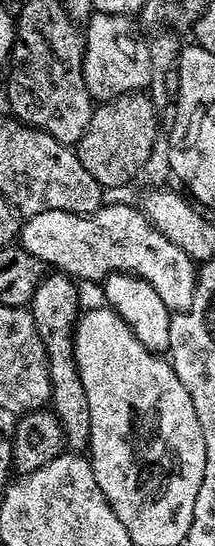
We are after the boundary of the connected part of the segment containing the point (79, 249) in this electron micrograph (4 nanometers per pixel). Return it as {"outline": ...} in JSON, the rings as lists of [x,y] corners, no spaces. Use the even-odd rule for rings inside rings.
{"outline":[[[104,204],[93,214],[71,214],[57,210],[34,214],[21,225],[18,245],[30,252],[30,256],[38,256],[38,260],[42,260],[45,267],[55,268],[59,273],[67,274],[76,280],[85,278],[88,282],[99,283],[110,274],[138,276],[146,280],[146,284],[150,284],[150,288],[154,288],[158,296],[162,296],[162,304],[166,304],[173,312],[188,309],[196,291],[197,263],[186,252],[182,252],[182,248],[178,248],[178,244],[165,236],[137,207],[135,210],[132,206]]]}

